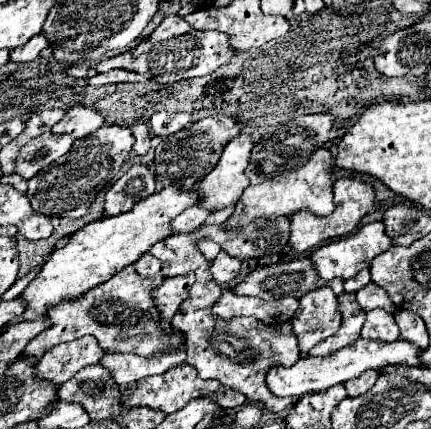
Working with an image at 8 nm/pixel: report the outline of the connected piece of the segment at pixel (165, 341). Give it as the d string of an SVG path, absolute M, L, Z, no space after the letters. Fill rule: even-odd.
M127 266L119 274L115 274L111 280L103 282L101 286L95 286L91 294L85 294L83 298L79 298L81 302L63 302L63 306L53 306L47 314L51 318L51 328L39 334L29 346L25 346L21 360L37 360L53 346L71 342L85 334L95 336L99 346L105 352L127 352L127 354L137 354L145 358L181 348L185 342L185 336L181 332L179 334L161 332L159 310L153 308L147 318L147 311L154 307L151 290L161 280L163 280L163 274L157 274L155 278L139 278L133 266Z

